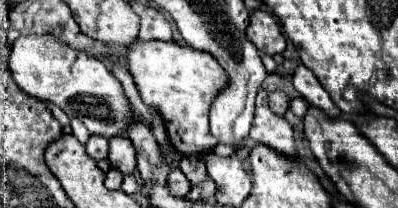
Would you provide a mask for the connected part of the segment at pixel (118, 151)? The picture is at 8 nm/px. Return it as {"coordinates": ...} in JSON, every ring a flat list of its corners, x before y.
{"coordinates":[[117,136,109,140,109,162,111,168,119,170,123,176,133,174,137,164,135,164,135,148,129,138]]}

